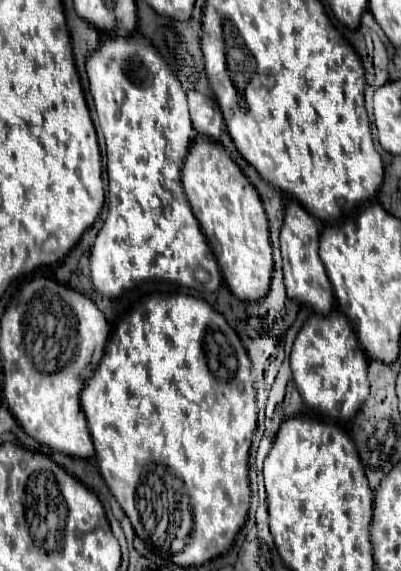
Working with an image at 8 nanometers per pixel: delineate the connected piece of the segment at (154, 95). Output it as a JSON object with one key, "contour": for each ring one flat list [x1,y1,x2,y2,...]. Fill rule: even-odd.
{"contour":[[106,33,96,51,86,59,86,73,100,127,106,137,108,157,108,217,90,251,94,287,106,297,120,297,142,281,164,279,198,291,216,291,222,285,220,269,180,183,180,171,194,137,194,127,190,125,188,101,178,77,150,39,140,33]]}

